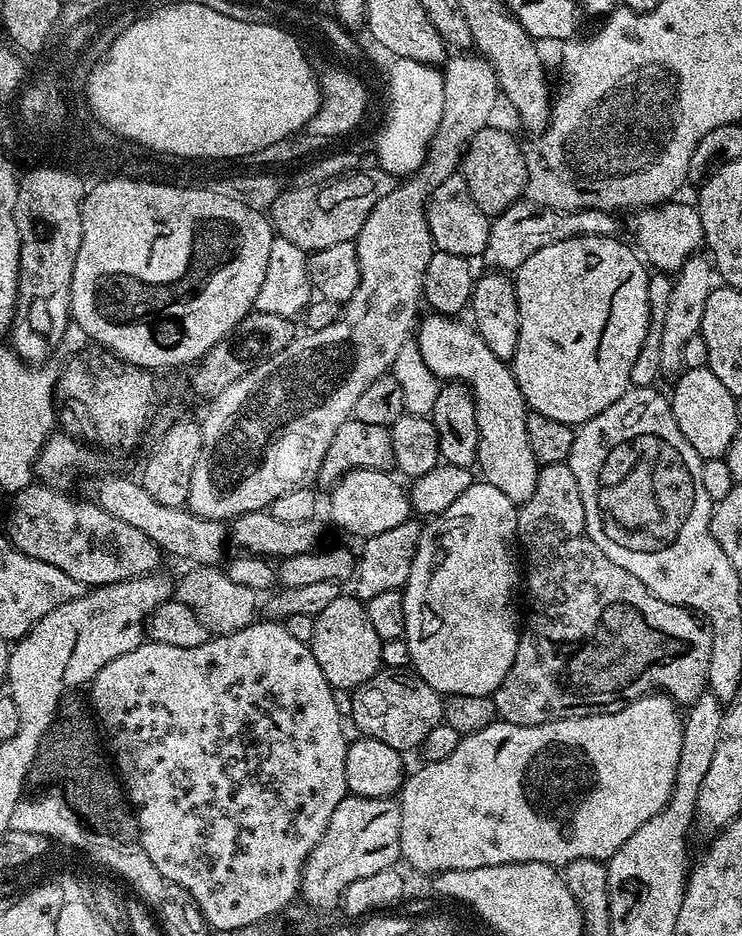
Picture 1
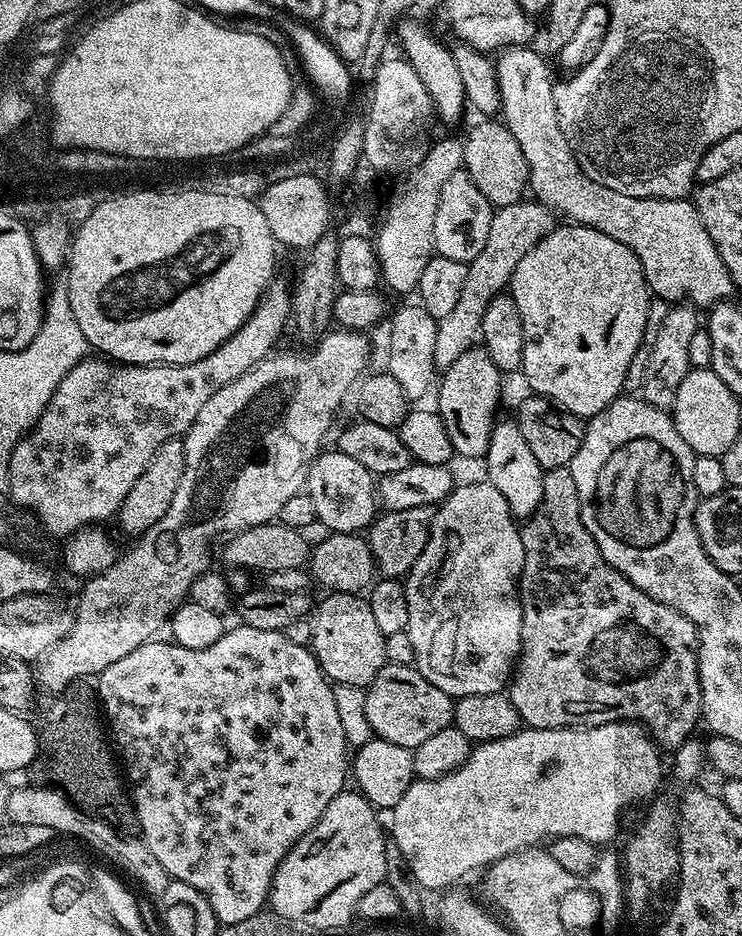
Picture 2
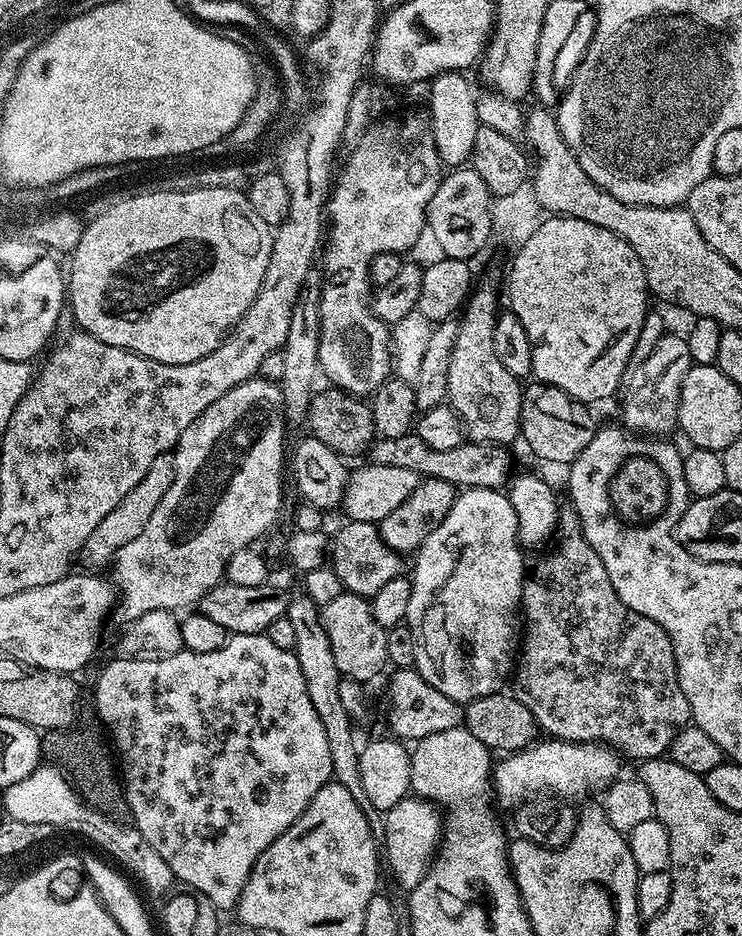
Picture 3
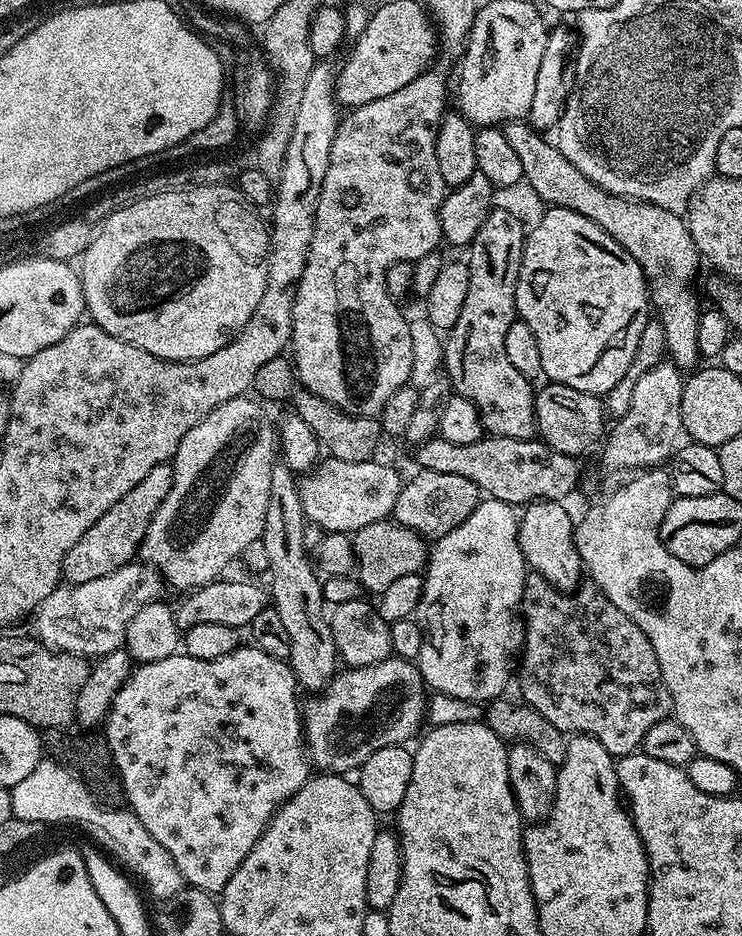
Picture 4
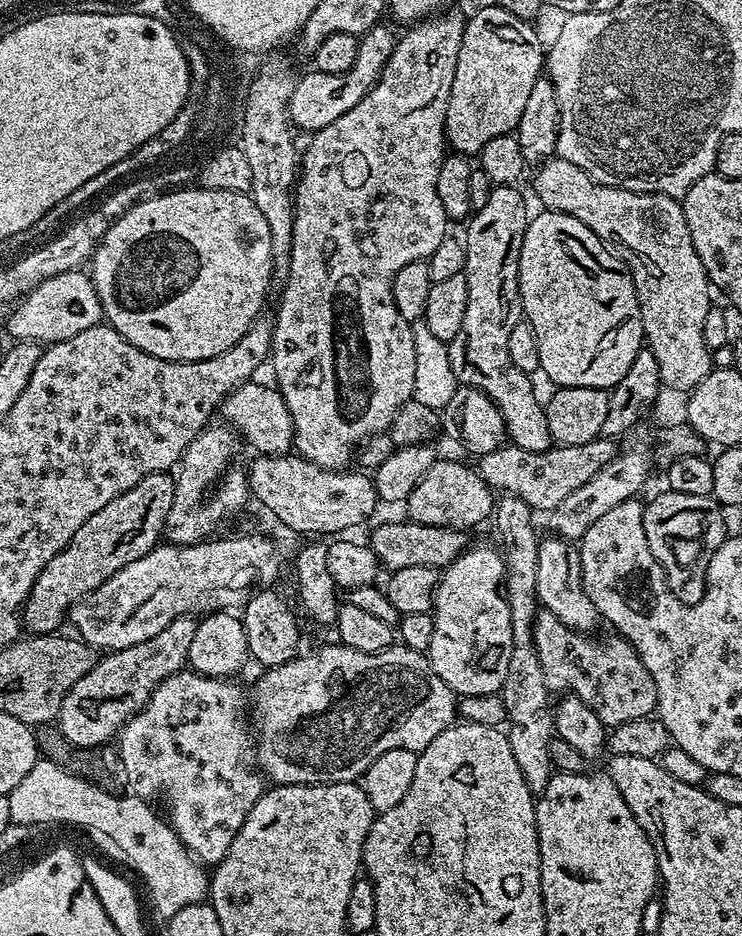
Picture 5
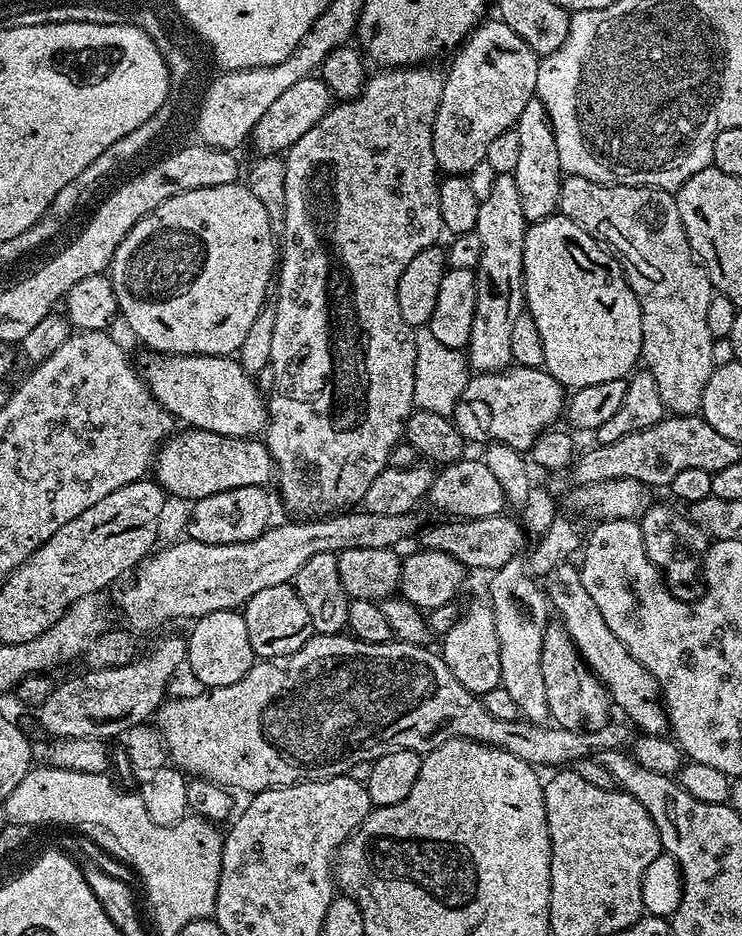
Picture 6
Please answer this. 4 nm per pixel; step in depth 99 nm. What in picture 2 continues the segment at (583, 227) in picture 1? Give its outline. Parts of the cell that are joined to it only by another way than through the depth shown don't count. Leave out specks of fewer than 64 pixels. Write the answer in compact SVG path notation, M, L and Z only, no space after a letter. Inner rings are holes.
M525 198L517 204L493 211L486 246L482 246L482 254L478 254L478 258L468 263L466 282L462 285L462 294L454 310L437 323L434 342L434 362L437 369L454 366L454 362L458 362L463 352L477 343L486 306L511 285L518 262L522 262L522 258L526 258L526 254L530 254L530 250L534 250L534 246L538 246L538 242L546 238L546 234L550 234L557 226L556 213L544 204L536 203L532 198Z

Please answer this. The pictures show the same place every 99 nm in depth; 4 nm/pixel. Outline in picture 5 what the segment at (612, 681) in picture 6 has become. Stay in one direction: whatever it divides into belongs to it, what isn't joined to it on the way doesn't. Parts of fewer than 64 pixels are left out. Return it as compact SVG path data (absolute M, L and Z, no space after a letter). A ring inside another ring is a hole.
M552 534L549 540L540 540L538 546L538 590L537 601L543 611L550 612L559 620L566 622L574 629L591 631L596 623L601 623L600 611L590 602L584 589L582 578L582 558L580 549L573 541L564 540L558 534Z

